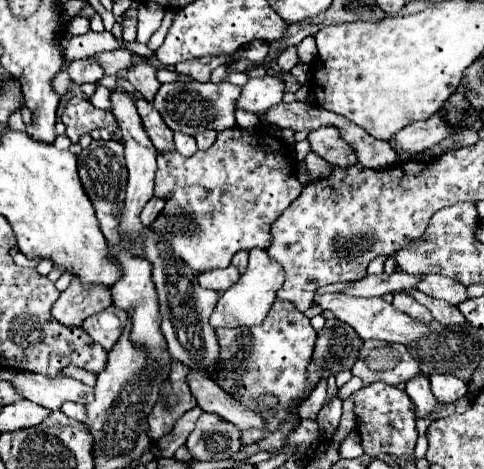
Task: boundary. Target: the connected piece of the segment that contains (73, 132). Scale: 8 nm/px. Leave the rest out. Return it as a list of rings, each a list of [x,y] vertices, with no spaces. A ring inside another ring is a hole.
[[[70,98],[62,116],[62,122],[66,126],[66,136],[72,142],[78,142],[82,134],[90,134],[96,128],[106,128],[110,134],[116,128],[116,120],[110,112],[98,110],[90,104],[86,98]]]

